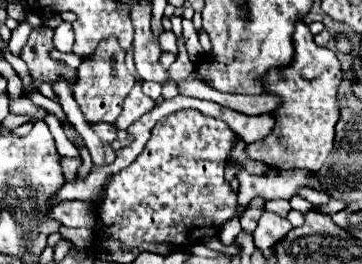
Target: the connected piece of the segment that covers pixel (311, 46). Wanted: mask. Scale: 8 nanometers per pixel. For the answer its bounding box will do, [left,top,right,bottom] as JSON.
[246,22,342,172]

